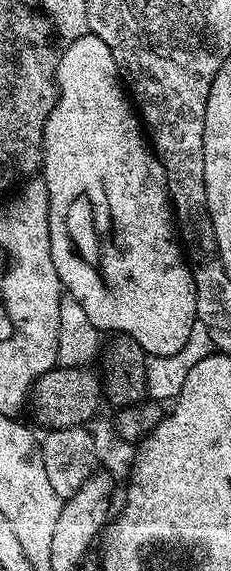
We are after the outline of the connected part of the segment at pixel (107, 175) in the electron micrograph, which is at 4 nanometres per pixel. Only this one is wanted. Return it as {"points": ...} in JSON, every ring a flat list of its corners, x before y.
{"points":[[87,35,69,42,61,50,58,58,58,98,48,115,48,123,44,127,44,143,42,144,41,176,48,187,50,200,50,246,52,247,52,263,56,263,56,275,62,280,62,288,80,307,88,319,100,331,111,329,111,334,123,333,136,343,150,357,167,357,176,355,184,343,188,343,188,335,192,335,192,327,198,321,196,311,196,291,194,290,194,276,190,273,190,266,185,252,180,244,180,238,174,219,174,210,170,203,170,192,166,186,166,172,160,163,157,153,154,152,144,126,136,112,135,106,128,100,124,82,118,76,116,59,112,59,112,51,108,51,108,43,104,39]]}

